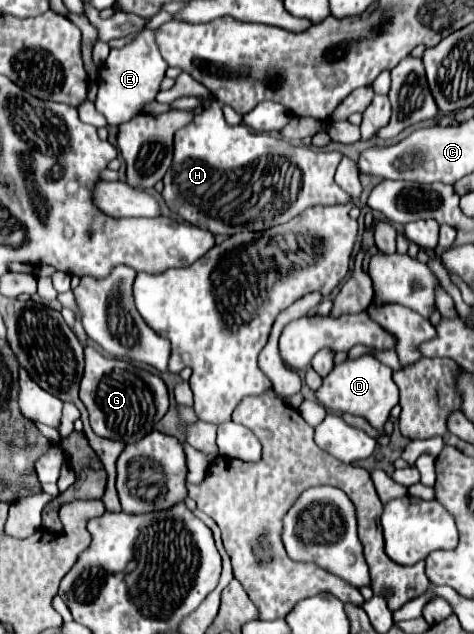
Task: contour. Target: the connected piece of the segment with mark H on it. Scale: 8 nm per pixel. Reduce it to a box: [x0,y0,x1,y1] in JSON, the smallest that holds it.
[162,103,350,235]

